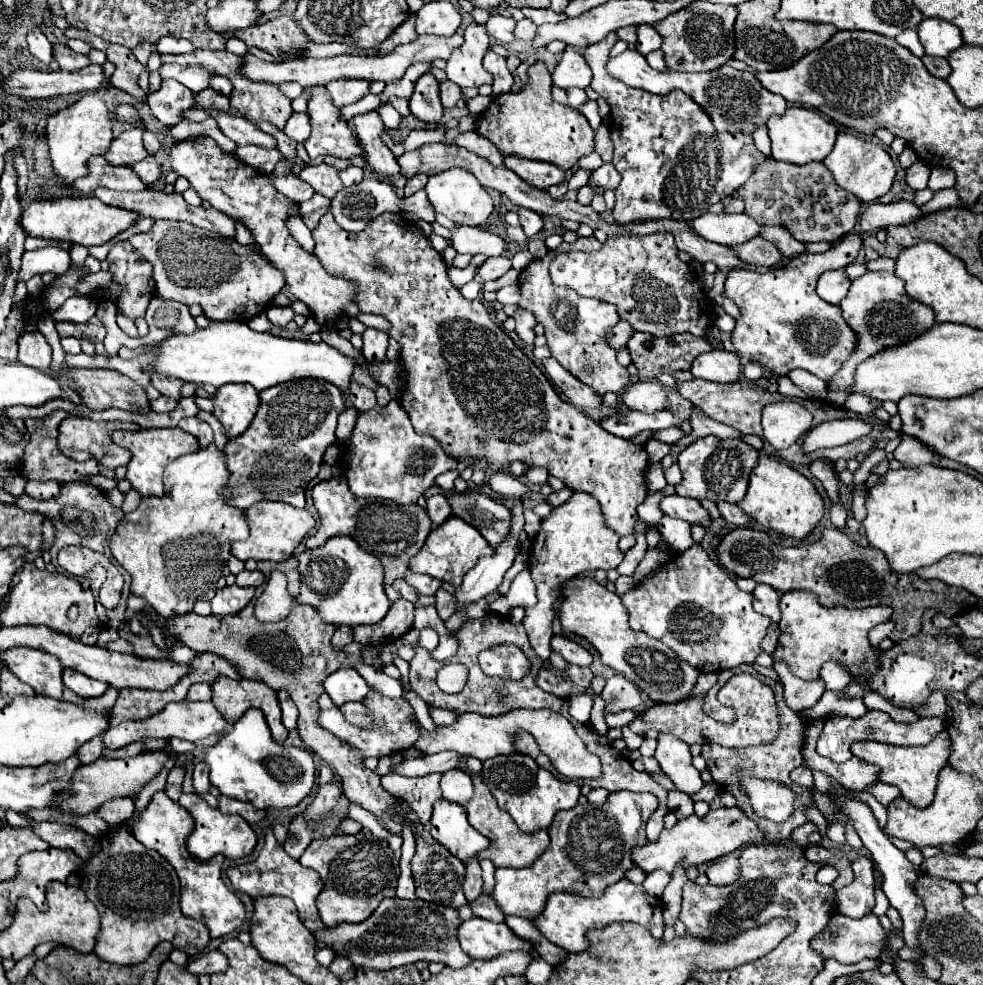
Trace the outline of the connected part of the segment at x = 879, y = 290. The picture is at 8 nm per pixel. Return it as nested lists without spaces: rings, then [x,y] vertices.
[[[866,272],[864,276],[852,280],[850,292],[840,302],[840,308],[842,308],[844,320],[858,336],[858,346],[856,346],[856,352],[842,364],[838,374],[834,374],[834,378],[828,382],[832,390],[848,390],[854,380],[858,362],[866,360],[866,356],[872,356],[884,348],[898,346],[902,342],[912,340],[916,336],[916,320],[918,320],[918,336],[934,326],[934,312],[928,306],[914,302],[906,294],[904,282],[898,280],[894,274]]]

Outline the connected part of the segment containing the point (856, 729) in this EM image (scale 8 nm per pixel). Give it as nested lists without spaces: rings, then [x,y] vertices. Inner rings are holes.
[[[868,710],[860,718],[830,718],[830,720],[826,720],[826,724],[824,724],[824,728],[822,728],[820,736],[818,736],[816,752],[820,756],[826,756],[826,758],[834,760],[834,762],[846,762],[846,758],[852,756],[850,746],[854,742],[858,742],[858,740],[876,740],[876,742],[898,744],[898,746],[924,746],[942,730],[944,730],[944,720],[940,716],[920,718],[914,724],[898,724],[884,712]]]

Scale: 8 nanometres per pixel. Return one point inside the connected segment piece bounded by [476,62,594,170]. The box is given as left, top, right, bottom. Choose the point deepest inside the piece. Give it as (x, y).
(529, 124)

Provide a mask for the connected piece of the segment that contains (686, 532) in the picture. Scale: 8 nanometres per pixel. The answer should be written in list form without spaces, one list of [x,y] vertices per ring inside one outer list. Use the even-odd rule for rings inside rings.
[[[662,516],[658,530],[664,536],[664,540],[668,540],[668,544],[672,546],[674,552],[684,552],[694,544],[692,536],[690,536],[690,524],[684,520],[674,520],[670,516]]]

